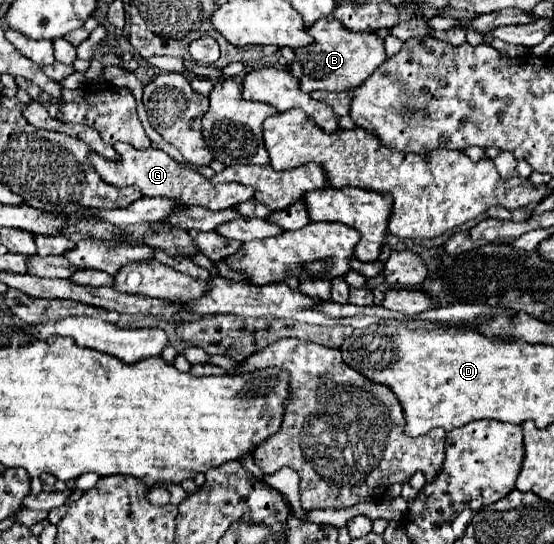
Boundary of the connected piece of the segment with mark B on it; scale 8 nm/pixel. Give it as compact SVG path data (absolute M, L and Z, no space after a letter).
M319 19L313 23L307 33L313 37L309 47L301 47L295 53L293 63L287 69L299 79L301 91L347 91L363 83L387 57L383 49L383 41L375 33L349 31L335 19Z

